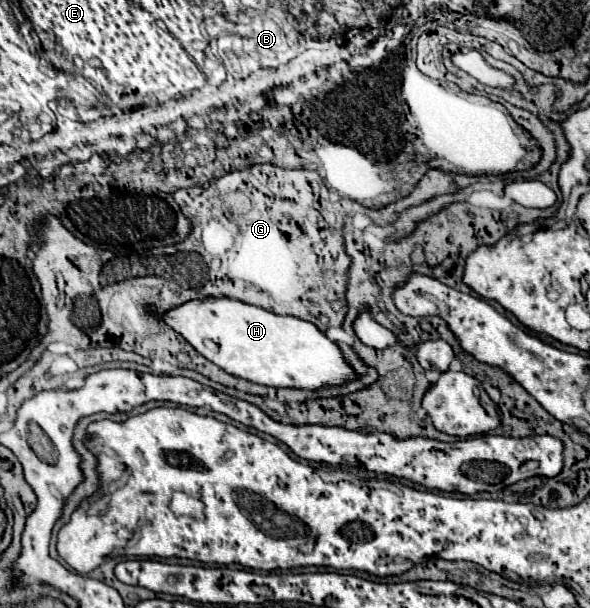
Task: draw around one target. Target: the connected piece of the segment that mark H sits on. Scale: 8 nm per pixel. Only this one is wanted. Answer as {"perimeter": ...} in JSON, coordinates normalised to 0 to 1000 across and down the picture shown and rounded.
{"perimeter":[[[361,485],[320,492],[280,515],[256,515],[320,561],[347,590],[361,594],[378,610],[429,630],[544,640],[551,633],[581,633],[598,623],[598,607],[585,597],[578,574],[531,531],[503,521],[480,521],[405,492]]]}

